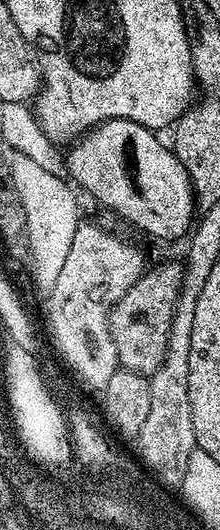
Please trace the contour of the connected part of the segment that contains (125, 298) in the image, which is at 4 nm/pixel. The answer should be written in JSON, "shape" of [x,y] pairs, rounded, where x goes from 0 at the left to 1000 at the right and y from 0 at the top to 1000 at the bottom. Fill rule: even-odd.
{"shape":[[[727,498],[714,506],[677,504],[650,521],[555,555],[555,562],[518,577],[518,585],[491,592],[491,613],[518,653],[536,653],[536,675],[550,694],[623,702],[664,711],[686,711],[695,702],[736,691],[736,679],[755,675],[755,645],[773,638],[773,615],[782,613],[782,594],[800,583],[800,564],[818,560],[818,536],[836,530],[841,500],[818,498]]]}

